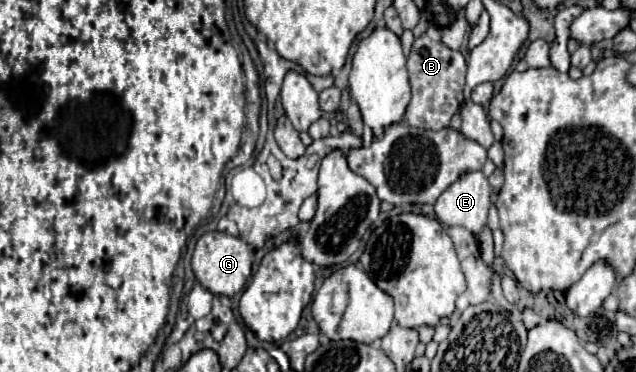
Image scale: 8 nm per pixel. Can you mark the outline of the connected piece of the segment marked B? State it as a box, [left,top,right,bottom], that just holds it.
[405,25,465,131]

